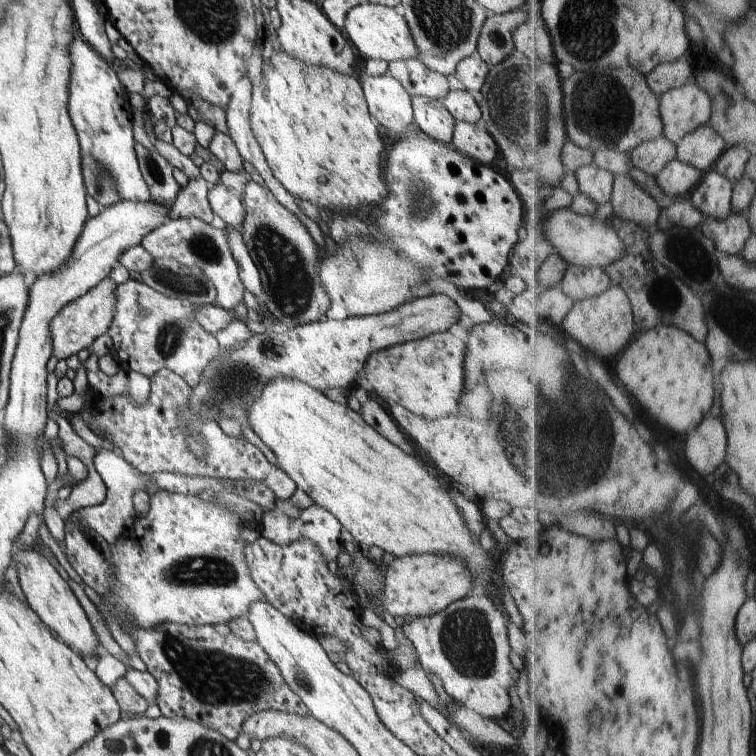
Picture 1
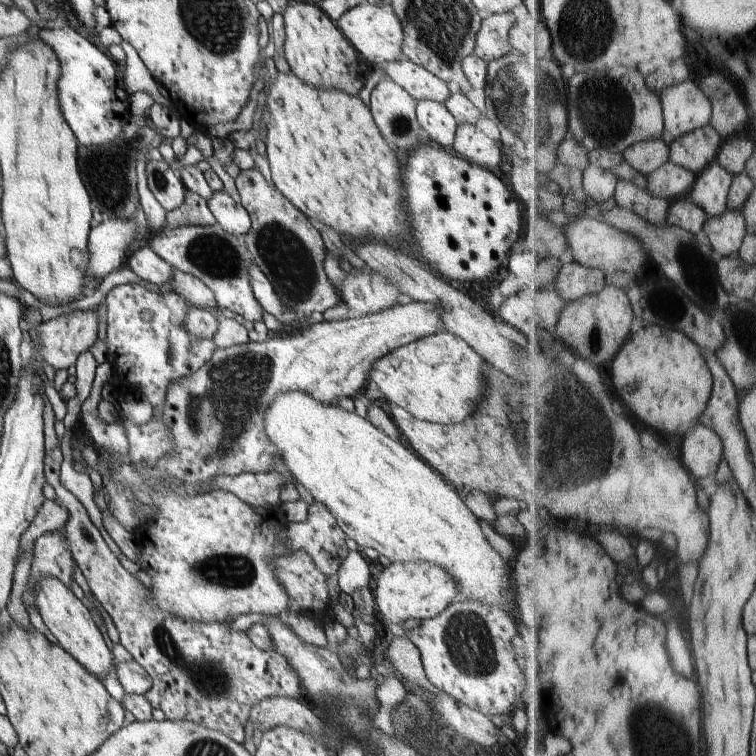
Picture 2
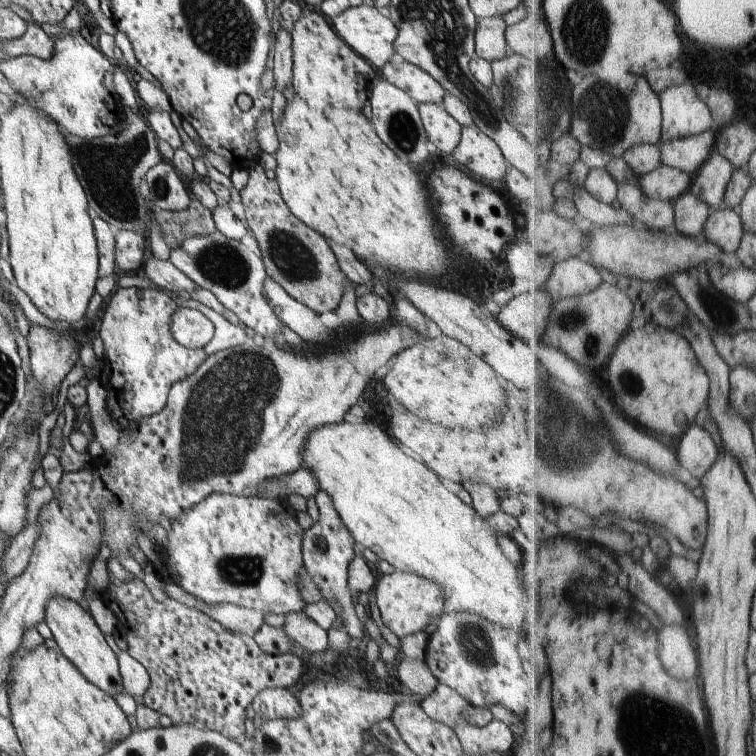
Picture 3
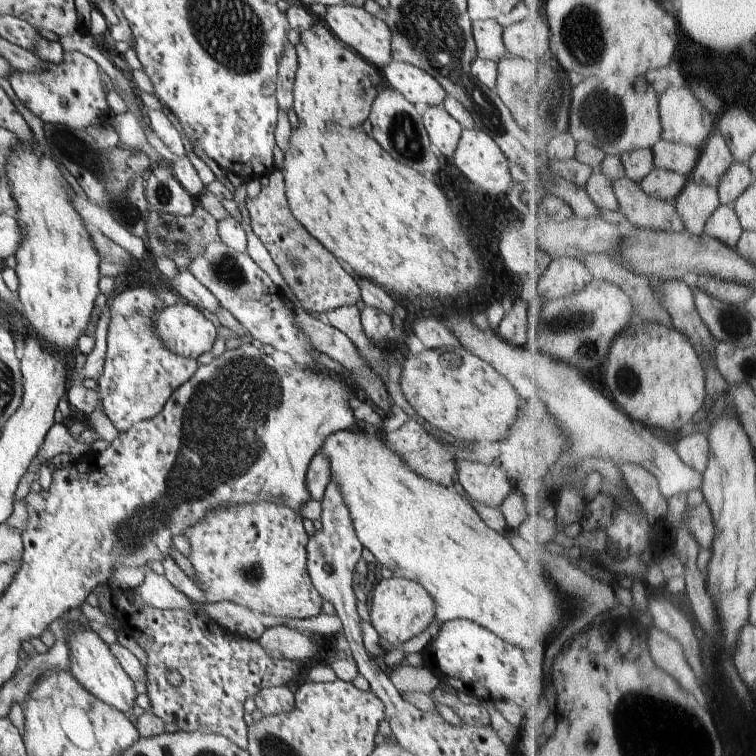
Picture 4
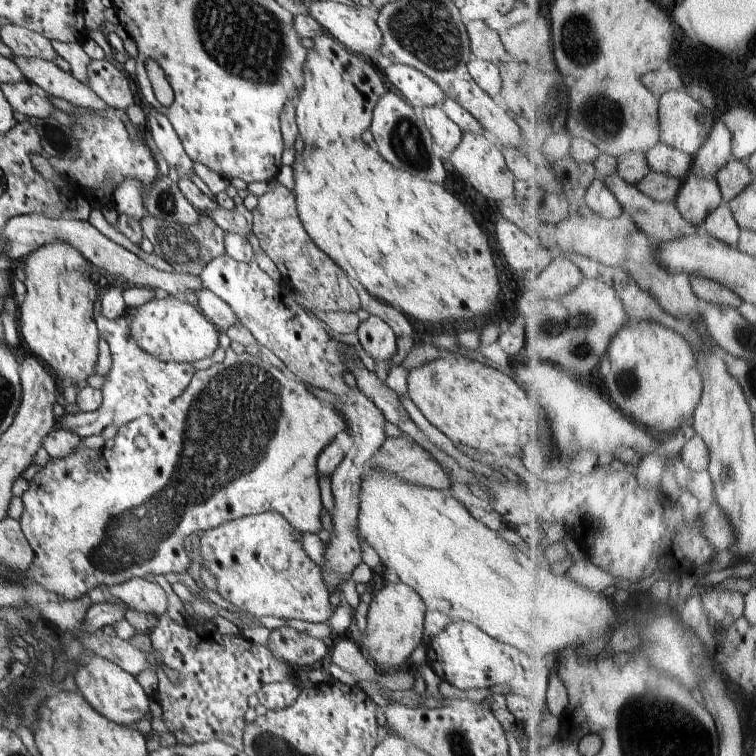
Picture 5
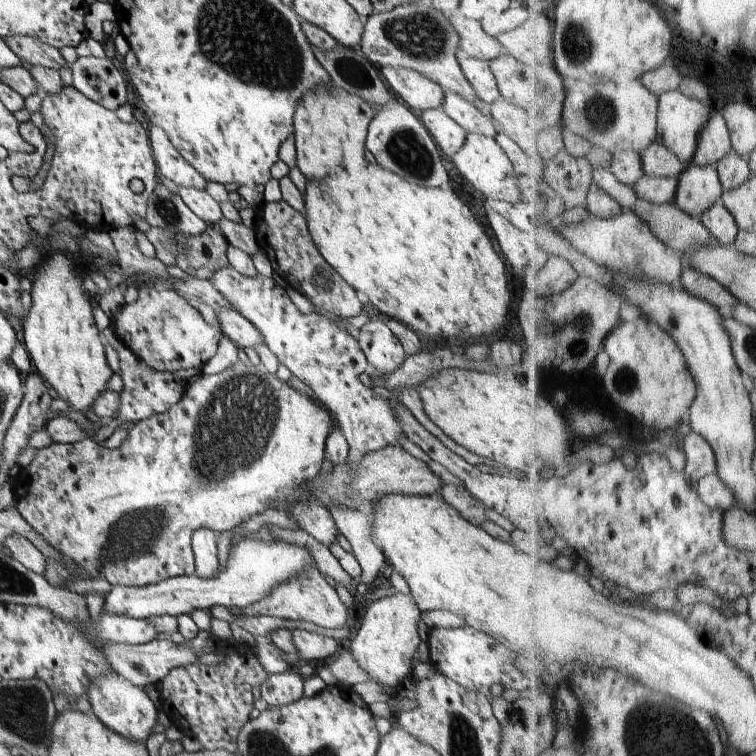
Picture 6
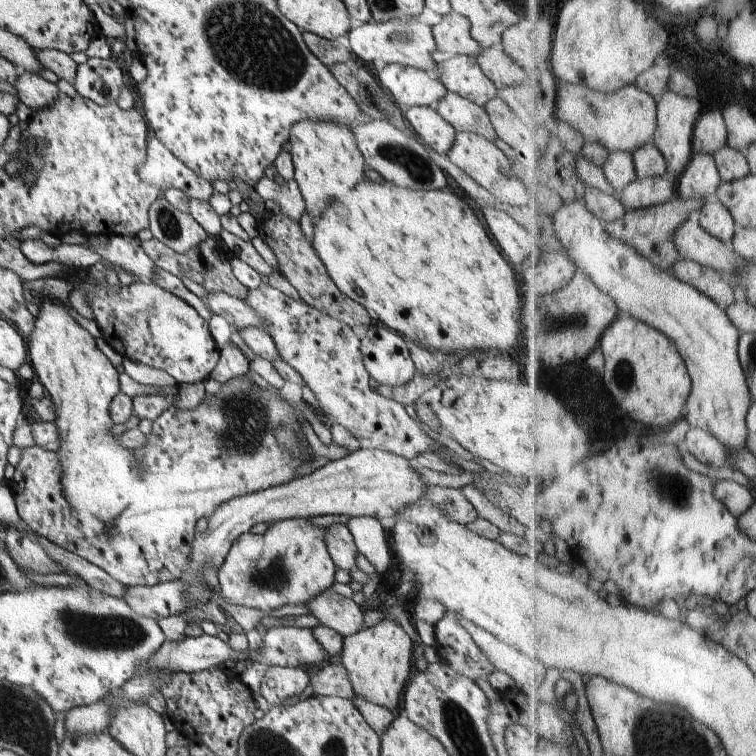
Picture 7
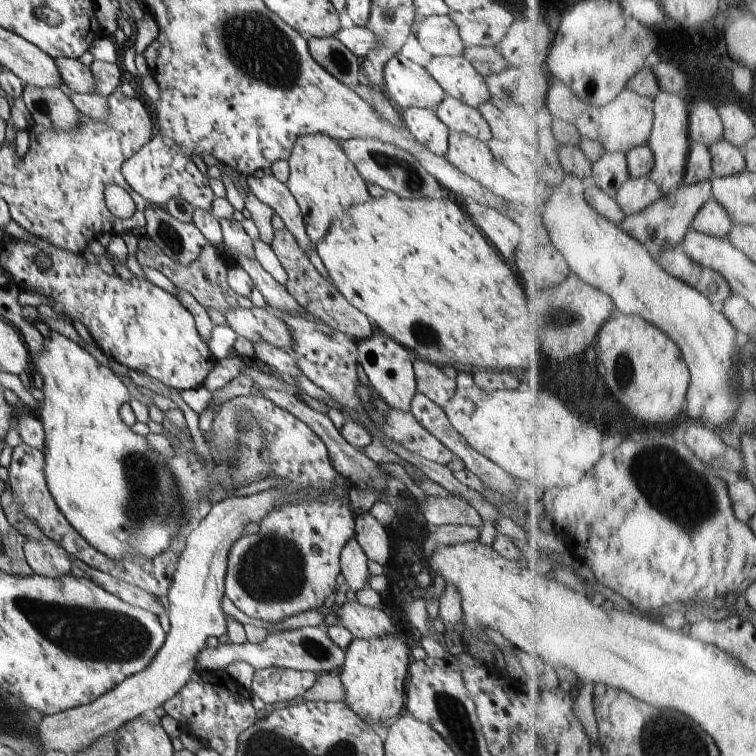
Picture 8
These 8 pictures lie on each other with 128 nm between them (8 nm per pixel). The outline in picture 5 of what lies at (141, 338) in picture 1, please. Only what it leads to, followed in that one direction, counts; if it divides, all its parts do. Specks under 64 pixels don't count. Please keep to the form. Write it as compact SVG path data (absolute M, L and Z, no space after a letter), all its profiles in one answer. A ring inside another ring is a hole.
M96 311L94 320L100 336L109 346L107 354L111 360L100 388L103 392L103 403L95 411L65 414L58 419L58 426L76 431L81 439L92 434L101 434L106 426L121 427L134 419L154 416L160 410L165 410L171 401L186 390L196 371L192 363L162 362L148 354L131 335L126 312L117 319L108 320L100 311Z

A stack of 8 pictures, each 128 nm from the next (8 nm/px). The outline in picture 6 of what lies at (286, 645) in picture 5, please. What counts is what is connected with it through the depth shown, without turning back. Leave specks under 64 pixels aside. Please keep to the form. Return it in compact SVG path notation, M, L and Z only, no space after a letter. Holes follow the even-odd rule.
M293 630L292 642L298 650L298 656L304 660L324 660L336 654L343 647L339 640L317 632Z

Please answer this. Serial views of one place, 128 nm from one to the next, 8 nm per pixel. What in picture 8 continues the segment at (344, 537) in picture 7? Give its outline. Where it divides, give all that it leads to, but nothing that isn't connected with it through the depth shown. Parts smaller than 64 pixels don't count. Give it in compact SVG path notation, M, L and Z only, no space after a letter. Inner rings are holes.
M352 537L340 551L341 573L345 575L348 584L354 592L362 588L368 588L369 579L368 560L362 547L355 537Z

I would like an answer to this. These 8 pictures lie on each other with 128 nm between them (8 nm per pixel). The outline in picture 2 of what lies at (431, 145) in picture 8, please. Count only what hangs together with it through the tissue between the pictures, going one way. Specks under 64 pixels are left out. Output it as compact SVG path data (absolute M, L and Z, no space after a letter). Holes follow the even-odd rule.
M430 99L419 100L415 113L419 125L426 130L433 144L452 149L455 130L459 124L443 103Z

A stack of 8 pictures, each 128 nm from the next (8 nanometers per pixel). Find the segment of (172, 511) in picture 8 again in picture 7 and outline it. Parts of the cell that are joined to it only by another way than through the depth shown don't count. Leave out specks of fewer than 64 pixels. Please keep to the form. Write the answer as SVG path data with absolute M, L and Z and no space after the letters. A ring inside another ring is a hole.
M42 297L39 299L40 308L38 314L34 317L34 326L29 338L26 340L28 352L30 352L30 362L35 372L35 378L42 383L44 389L48 390L52 401L56 405L57 418L55 424L59 430L61 438L61 446L56 451L63 469L60 484L62 484L62 492L66 498L67 506L70 510L74 510L74 514L78 514L78 518L82 518L82 526L114 526L114 520L118 518L122 508L118 504L118 490L122 492L130 492L130 478L136 480L136 474L130 474L130 462L134 462L136 466L137 459L133 456L132 449L126 449L120 446L117 436L110 433L111 427L114 425L109 414L110 402L121 392L119 388L119 372L114 368L113 362L101 351L97 345L96 339L90 332L84 329L76 320L68 313L68 308L56 299Z

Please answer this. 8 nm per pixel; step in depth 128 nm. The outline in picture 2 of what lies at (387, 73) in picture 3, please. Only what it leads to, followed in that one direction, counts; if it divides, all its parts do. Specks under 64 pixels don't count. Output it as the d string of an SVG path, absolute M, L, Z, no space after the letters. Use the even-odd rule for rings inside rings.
M408 58L387 62L383 67L386 76L402 86L416 101L430 99L443 103L451 95L447 82Z

